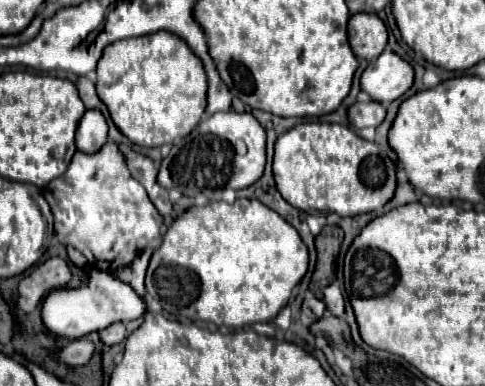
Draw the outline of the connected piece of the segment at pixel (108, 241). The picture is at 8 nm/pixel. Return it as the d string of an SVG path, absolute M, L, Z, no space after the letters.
M107 143L93 155L77 151L67 173L51 181L43 189L43 197L55 219L55 239L61 245L81 251L89 265L99 271L113 273L115 269L129 265L161 235L163 217L151 201L147 201L143 185L127 173L127 165L115 143Z

